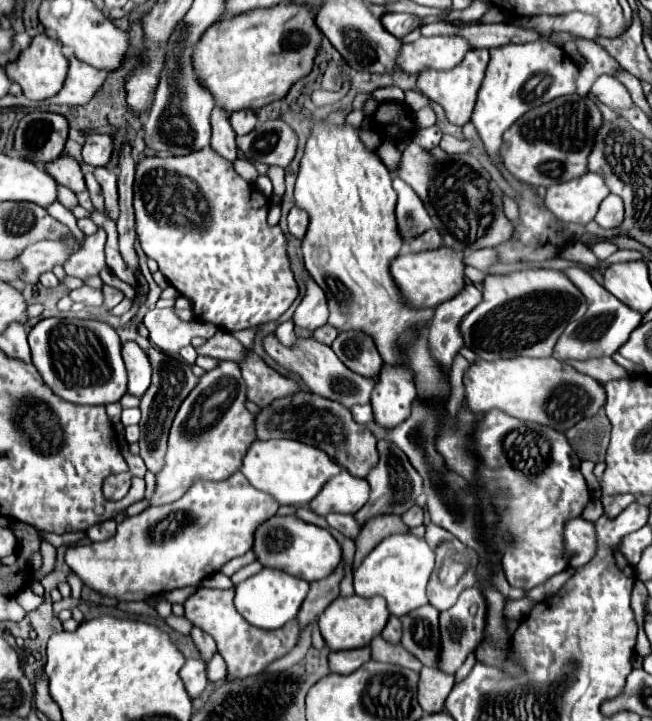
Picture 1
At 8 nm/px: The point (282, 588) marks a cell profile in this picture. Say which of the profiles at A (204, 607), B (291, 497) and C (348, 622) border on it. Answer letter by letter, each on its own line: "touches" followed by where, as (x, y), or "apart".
A: touches (255, 625)
B: apart
C: apart

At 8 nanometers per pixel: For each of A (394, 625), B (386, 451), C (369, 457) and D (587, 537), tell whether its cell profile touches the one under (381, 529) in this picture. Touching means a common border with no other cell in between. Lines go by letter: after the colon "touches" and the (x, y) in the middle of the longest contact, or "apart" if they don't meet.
A: apart
B: touches (381, 514)
C: apart
D: apart

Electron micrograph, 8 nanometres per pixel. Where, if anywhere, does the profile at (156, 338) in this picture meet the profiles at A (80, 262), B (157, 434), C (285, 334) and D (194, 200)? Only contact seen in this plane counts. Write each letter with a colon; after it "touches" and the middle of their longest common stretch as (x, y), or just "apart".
A: apart
B: touches (164, 351)
C: apart
D: touches (207, 321)

